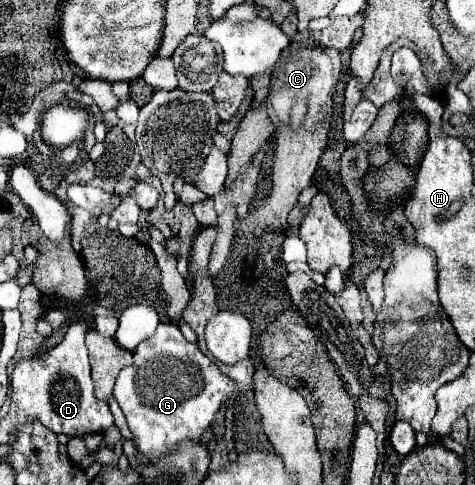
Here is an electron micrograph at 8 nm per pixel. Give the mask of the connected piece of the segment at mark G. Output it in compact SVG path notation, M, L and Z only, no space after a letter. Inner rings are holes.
M161 323L149 339L137 345L133 357L133 365L117 375L113 397L127 417L137 449L151 459L159 459L185 439L199 441L221 403L235 391L235 383L201 353L197 343L189 343L175 323Z

